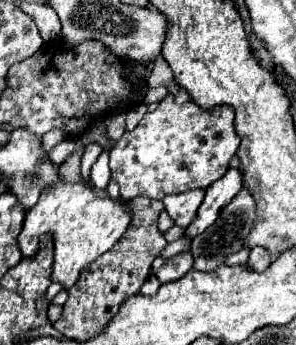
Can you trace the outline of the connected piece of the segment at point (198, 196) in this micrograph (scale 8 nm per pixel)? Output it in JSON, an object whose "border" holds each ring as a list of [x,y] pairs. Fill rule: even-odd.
{"border":[[[189,190],[189,192],[165,196],[163,204],[165,204],[165,210],[171,216],[171,220],[177,226],[187,228],[193,222],[193,216],[197,214],[197,208],[201,206],[203,196],[205,196],[205,190]]]}

